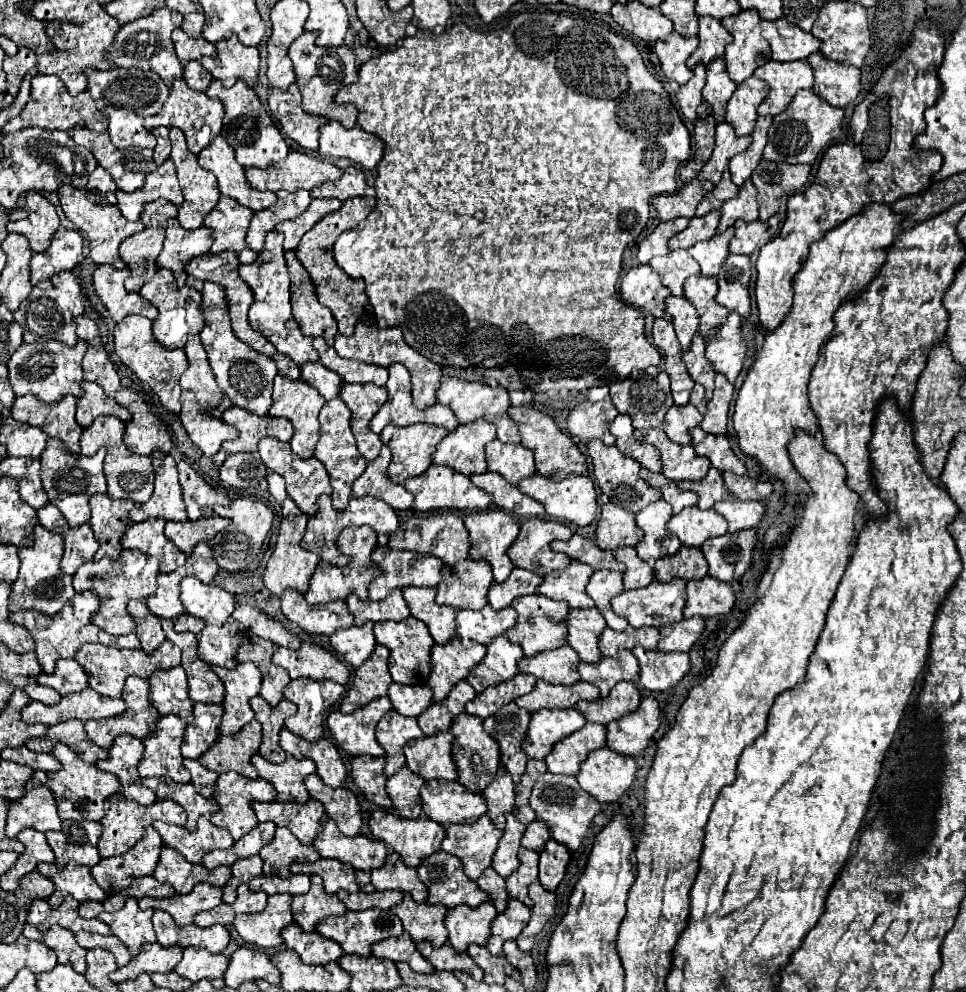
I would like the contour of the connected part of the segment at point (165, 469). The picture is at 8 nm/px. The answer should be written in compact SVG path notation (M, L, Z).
M154 452L152 466L156 476L154 494L146 504L130 512L130 522L144 522L152 516L164 518L164 520L186 520L186 508L184 508L184 500L178 484L174 458L164 452Z

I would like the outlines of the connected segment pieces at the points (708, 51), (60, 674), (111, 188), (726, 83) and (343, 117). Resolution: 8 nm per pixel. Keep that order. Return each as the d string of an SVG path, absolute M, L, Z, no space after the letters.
M702 16L700 18L700 32L698 32L700 44L694 50L694 54L688 58L688 66L694 68L698 62L708 64L716 56L724 56L724 48L730 44L732 36L728 30L714 20L712 16Z
M58 660L56 664L56 672L52 674L40 674L38 676L38 684L54 688L56 692L70 694L70 692L80 692L82 688L88 686L88 676L84 674L84 670L78 666L76 660Z
M98 166L90 174L88 184L86 184L84 190L58 190L58 198L60 198L60 204L62 204L62 210L64 210L66 218L80 232L84 232L88 236L88 240L90 240L90 258L92 258L92 262L96 266L110 264L114 268L124 268L124 264L122 264L122 260L118 256L118 246L128 236L140 232L144 228L144 224L142 222L128 222L120 214L114 194L116 194L116 184L114 184L112 176L102 166Z
M724 58L712 60L708 64L708 80L706 80L706 86L702 90L702 96L712 106L716 124L720 124L724 120L726 104L728 104L730 96L734 94L734 90L736 90L736 84L730 80L730 76L726 72Z
M304 32L290 44L290 50L288 50L288 54L294 62L294 70L296 70L296 84L302 92L302 108L304 108L304 112L318 114L328 120L336 120L346 128L352 128L352 126L356 126L356 116L358 116L356 106L348 106L348 104L338 106L334 102L334 94L342 86L358 80L356 54L352 48L348 48L344 44L336 46L336 48L320 48L316 44L316 38L318 38L318 32Z

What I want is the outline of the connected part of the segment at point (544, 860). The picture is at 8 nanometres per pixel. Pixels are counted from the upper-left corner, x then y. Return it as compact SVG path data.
M554 840L546 842L546 846L540 852L540 884L546 890L556 890L560 880L564 878L566 864L570 860L570 852L564 844L558 844Z

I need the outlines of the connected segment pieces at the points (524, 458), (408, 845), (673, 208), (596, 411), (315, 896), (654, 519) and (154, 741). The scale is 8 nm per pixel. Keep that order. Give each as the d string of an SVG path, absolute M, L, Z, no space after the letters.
M492 440L486 444L486 462L488 470L502 474L510 484L518 484L522 478L536 472L534 454L522 444L504 444L500 440Z
M378 808L378 810L372 812L372 816L368 820L368 826L370 826L370 830L372 830L372 834L374 834L376 840L382 840L388 846L392 846L392 850L400 854L402 862L406 866L412 866L412 868L416 868L422 858L438 852L440 850L440 842L446 836L444 826L438 824L438 822L434 822L434 820L428 820L428 818L406 820L406 818L394 816L390 810L384 810L384 808Z
M694 178L692 182L684 184L676 196L672 194L664 194L664 196L656 196L654 198L654 208L660 216L660 220L674 220L678 216L686 216L692 218L696 214L696 206L702 200L704 194L708 194L712 190L712 182L704 180L700 182L698 178Z
M610 398L600 402L582 402L568 416L568 432L580 440L600 438L606 446L614 446L616 438L610 434L608 424L618 416Z
M310 876L310 892L302 896L292 896L292 916L304 932L312 932L314 924L324 916L342 916L346 906L334 894L326 894L320 876Z
M658 500L636 514L636 522L644 532L644 538L636 546L636 552L644 562L654 564L658 558L672 556L682 546L682 542L666 530L670 516L672 508L664 500Z
M170 714L158 718L158 724L144 740L144 758L138 764L140 776L168 776L174 782L190 782L190 772L182 766L180 744L186 724Z

